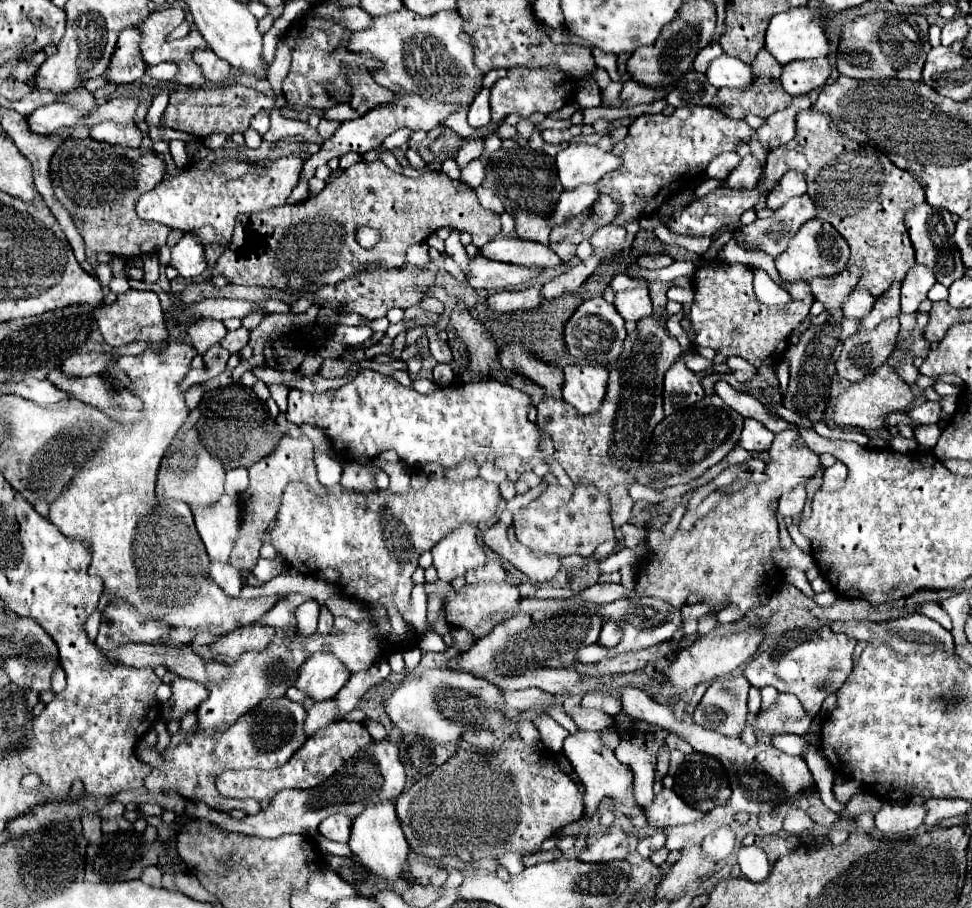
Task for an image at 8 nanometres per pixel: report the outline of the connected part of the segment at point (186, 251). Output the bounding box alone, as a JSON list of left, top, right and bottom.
[171,234,205,278]

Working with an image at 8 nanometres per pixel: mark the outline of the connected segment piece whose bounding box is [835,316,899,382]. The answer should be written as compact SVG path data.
M893 316L885 318L871 330L861 330L849 336L835 362L839 378L859 382L867 374L873 374L891 356L897 344L897 332L899 332L899 318Z

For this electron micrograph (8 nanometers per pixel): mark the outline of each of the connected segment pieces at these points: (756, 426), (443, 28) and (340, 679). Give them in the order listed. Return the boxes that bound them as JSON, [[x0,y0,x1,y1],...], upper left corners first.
[[739,418,773,452],[347,8,483,138],[295,652,351,700]]

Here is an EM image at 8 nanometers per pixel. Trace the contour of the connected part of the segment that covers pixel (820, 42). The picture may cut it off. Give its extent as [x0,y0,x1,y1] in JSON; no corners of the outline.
[765,6,829,64]

